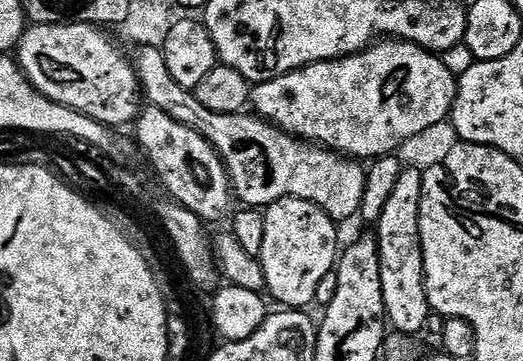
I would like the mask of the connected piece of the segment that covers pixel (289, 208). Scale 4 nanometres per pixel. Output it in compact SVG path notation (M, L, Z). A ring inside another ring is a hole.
M283 198L265 210L263 247L259 258L266 277L265 293L285 309L304 310L315 302L315 291L323 275L334 272L339 256L338 222L307 199Z

